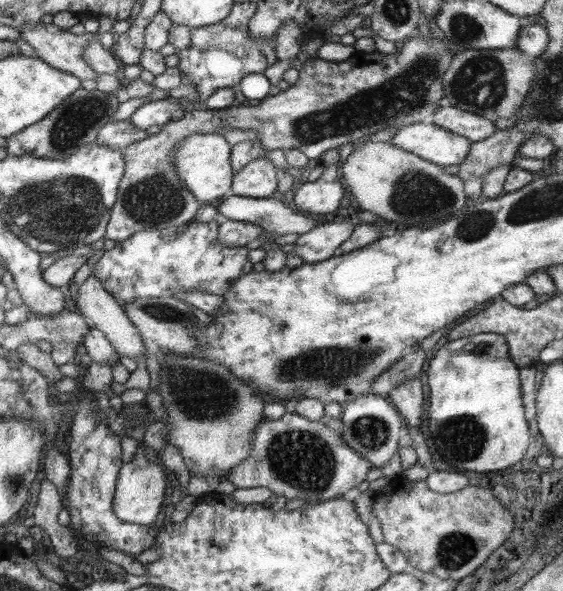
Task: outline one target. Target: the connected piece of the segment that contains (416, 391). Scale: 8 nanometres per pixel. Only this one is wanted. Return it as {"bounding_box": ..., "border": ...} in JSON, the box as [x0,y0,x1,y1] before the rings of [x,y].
{"bounding_box":[386,376,424,431],"border":[[[418,376],[410,377],[410,380],[398,384],[394,389],[390,390],[386,396],[398,408],[399,413],[404,417],[404,421],[408,422],[408,430],[420,431],[420,416],[422,416],[422,402],[424,402],[424,394],[422,394],[422,382]]]}

